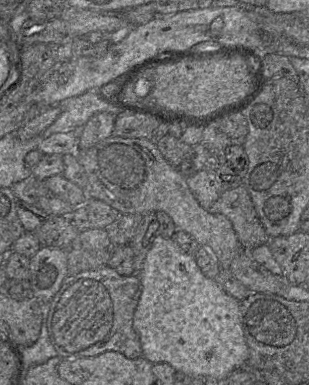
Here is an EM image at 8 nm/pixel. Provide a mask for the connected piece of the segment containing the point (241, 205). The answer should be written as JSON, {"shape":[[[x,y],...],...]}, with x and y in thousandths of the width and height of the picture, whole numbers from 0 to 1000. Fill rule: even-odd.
{"shape":[[[786,478],[722,494],[673,543],[676,551],[731,561],[790,652],[867,634],[874,616],[841,577],[806,501]]]}

